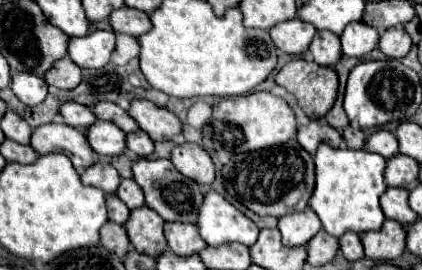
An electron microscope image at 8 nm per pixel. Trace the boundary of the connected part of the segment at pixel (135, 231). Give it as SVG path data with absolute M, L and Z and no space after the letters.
M148 206L130 210L128 222L124 224L132 246L144 254L162 254L166 250L164 242L164 220Z

